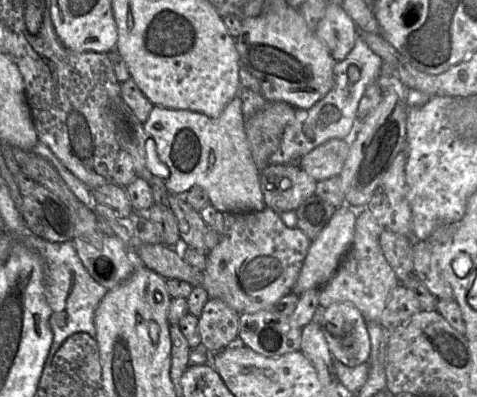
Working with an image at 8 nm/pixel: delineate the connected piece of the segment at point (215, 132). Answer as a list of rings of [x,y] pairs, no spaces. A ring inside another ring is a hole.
[[[236,96],[233,100],[231,100],[223,109],[221,114],[216,118],[210,118],[207,115],[195,112],[192,110],[186,109],[172,109],[159,105],[153,106],[146,122],[144,123],[144,131],[147,134],[148,138],[151,138],[155,142],[157,156],[161,162],[163,162],[169,169],[170,175],[168,179],[165,181],[165,186],[169,193],[172,194],[185,194],[194,186],[198,186],[204,189],[209,197],[210,203],[213,207],[220,212],[253,212],[253,211],[261,211],[265,209],[265,201],[261,190],[260,184],[260,170],[255,165],[251,151],[249,148],[245,128],[244,128],[244,116],[242,112],[242,101],[239,96]]]

